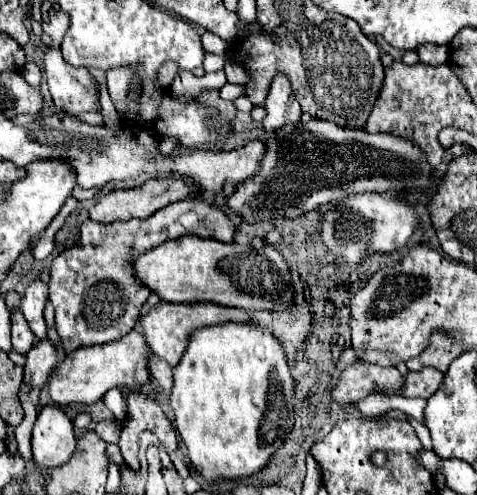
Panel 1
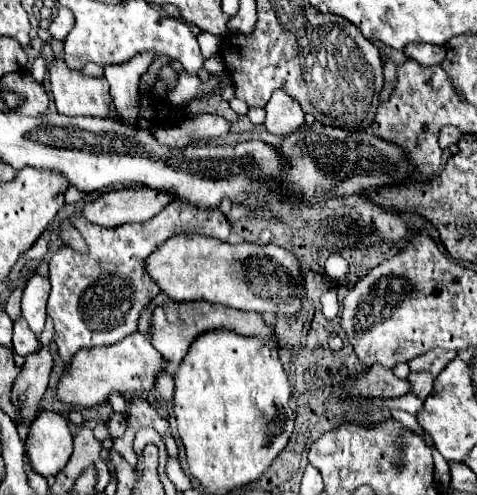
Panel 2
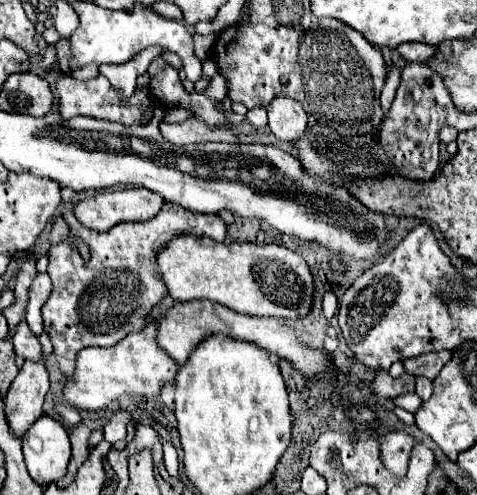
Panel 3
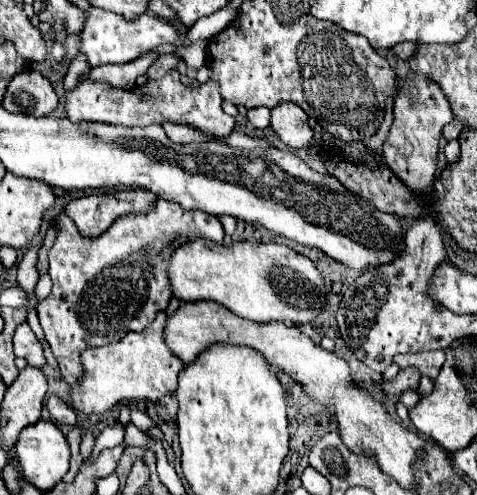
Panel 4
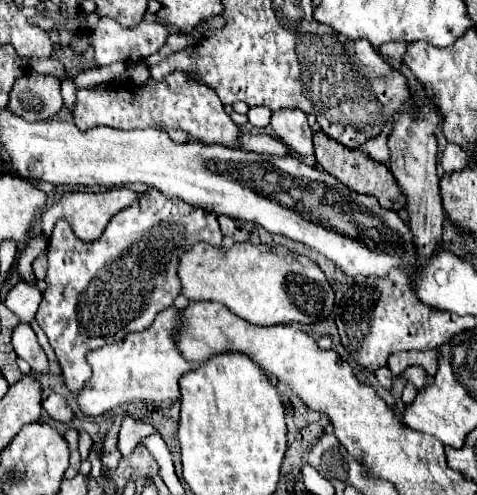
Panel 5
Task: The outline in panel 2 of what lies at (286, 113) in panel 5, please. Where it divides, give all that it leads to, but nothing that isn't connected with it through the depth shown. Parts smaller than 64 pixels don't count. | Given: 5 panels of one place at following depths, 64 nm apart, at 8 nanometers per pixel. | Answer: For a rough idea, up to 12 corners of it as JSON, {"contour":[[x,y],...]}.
{"contour":[[284,90],[266,104],[264,126],[290,136],[304,126],[304,112]]}

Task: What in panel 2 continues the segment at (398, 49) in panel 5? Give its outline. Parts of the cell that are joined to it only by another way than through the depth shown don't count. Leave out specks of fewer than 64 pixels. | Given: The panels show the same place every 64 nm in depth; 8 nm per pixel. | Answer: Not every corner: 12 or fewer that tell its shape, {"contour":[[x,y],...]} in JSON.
{"contour":[[408,44],[404,54],[424,66],[440,64],[444,46]]}

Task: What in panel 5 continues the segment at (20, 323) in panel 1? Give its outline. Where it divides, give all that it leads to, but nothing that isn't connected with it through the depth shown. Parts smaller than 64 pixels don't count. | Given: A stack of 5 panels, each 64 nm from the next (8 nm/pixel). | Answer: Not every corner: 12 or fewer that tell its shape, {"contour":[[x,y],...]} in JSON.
{"contour":[[18,324],[12,338],[18,358],[36,374],[48,372],[48,358],[28,324]]}

